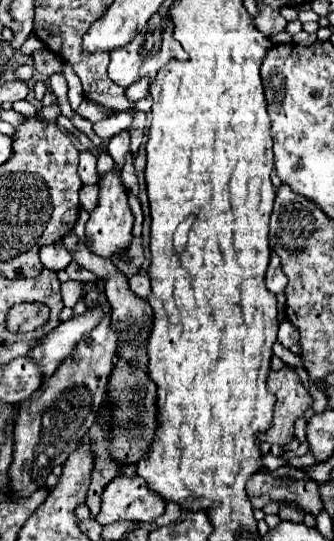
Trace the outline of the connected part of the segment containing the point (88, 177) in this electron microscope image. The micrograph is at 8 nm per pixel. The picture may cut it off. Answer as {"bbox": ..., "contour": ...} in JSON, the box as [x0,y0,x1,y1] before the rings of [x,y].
{"bbox":[80,151,100,185],"contour":[[[80,151],[80,179],[84,185],[96,185],[100,179],[96,171],[96,157],[90,151]]]}

